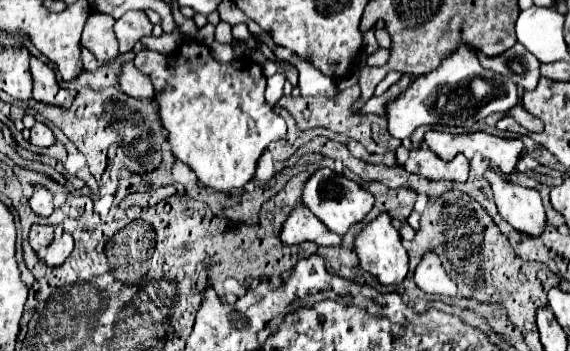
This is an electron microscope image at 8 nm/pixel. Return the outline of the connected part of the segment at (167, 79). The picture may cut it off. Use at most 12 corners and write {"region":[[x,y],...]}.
{"region":[[208,46],[144,48],[174,156],[220,192],[286,134],[266,76]]}

